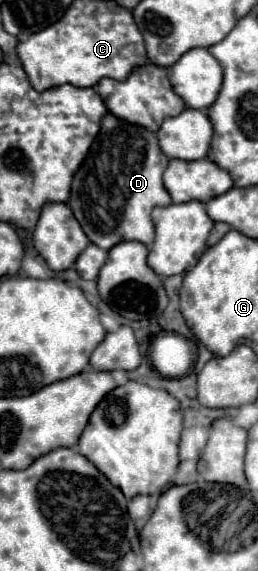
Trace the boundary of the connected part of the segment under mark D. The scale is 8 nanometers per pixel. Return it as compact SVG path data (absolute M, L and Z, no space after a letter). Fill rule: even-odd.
M111 113L103 117L99 135L73 177L71 199L67 203L91 243L101 249L111 249L121 241L153 243L155 231L151 211L157 205L167 207L171 203L161 179L167 163L169 159L159 151L157 135L153 131L123 121Z

